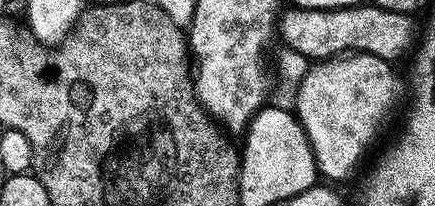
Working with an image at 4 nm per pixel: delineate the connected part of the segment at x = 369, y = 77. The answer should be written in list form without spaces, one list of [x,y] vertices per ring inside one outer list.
[[[347,54],[336,60],[324,60],[315,63],[310,72],[297,88],[296,115],[298,121],[310,139],[318,171],[330,180],[350,180],[354,171],[362,164],[362,155],[374,144],[386,115],[394,108],[398,100],[398,76],[394,73],[395,65],[389,60],[381,60],[372,54]]]

